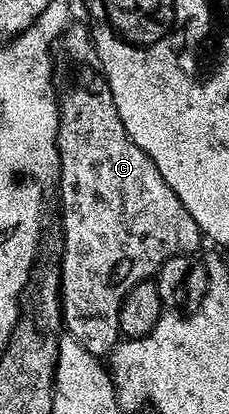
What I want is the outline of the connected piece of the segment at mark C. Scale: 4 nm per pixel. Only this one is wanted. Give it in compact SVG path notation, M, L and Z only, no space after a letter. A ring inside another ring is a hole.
M70 24L57 37L51 57L53 59L51 69L53 83L51 88L57 94L57 111L59 112L57 151L59 152L59 164L61 165L59 187L61 186L62 202L62 250L61 262L59 261L61 271L61 316L68 337L75 339L79 344L83 344L83 348L87 348L87 352L98 356L107 356L122 337L121 329L119 328L119 308L123 304L127 292L131 292L131 288L135 288L135 284L152 279L156 275L157 269L161 267L162 262L166 262L171 256L179 256L180 254L196 255L201 242L203 243L203 235L199 224L195 224L191 212L187 212L187 208L183 208L183 200L179 200L179 196L175 196L175 192L171 192L171 184L167 184L167 180L163 180L159 168L155 168L151 156L147 156L147 152L143 152L143 148L139 148L139 144L135 144L135 140L131 140L131 136L127 136L127 128L123 128L123 120L119 120L119 112L115 108L115 100L111 96L109 81L106 80L105 74L101 70L101 61L97 55L97 49L93 47L90 27L85 24L82 24L82 26Z

